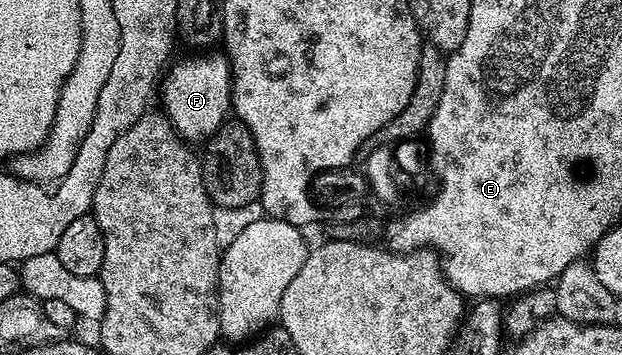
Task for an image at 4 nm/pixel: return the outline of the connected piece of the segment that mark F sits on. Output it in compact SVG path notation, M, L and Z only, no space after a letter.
M194 53L191 59L182 59L179 63L171 62L160 83L162 103L166 106L164 114L170 120L174 130L186 141L209 139L222 126L232 107L230 60L222 53L218 53L218 55L202 54L206 53Z

